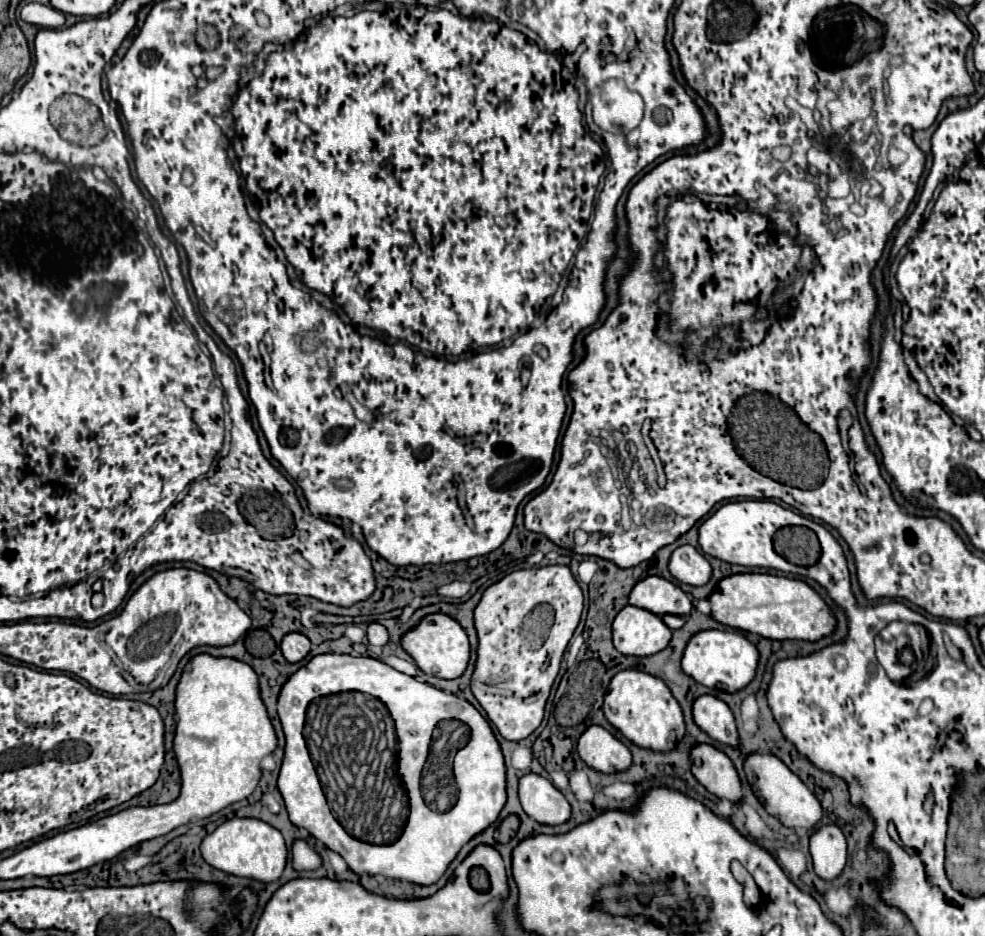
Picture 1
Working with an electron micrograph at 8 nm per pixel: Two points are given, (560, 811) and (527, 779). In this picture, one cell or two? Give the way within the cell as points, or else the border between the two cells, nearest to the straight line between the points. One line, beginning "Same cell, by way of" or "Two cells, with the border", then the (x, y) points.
Same cell, by way of (542, 795)

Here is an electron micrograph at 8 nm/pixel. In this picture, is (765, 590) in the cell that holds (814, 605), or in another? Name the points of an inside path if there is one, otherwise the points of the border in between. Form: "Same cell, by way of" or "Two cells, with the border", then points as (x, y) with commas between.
Same cell, by way of (779, 598), (764, 594)

